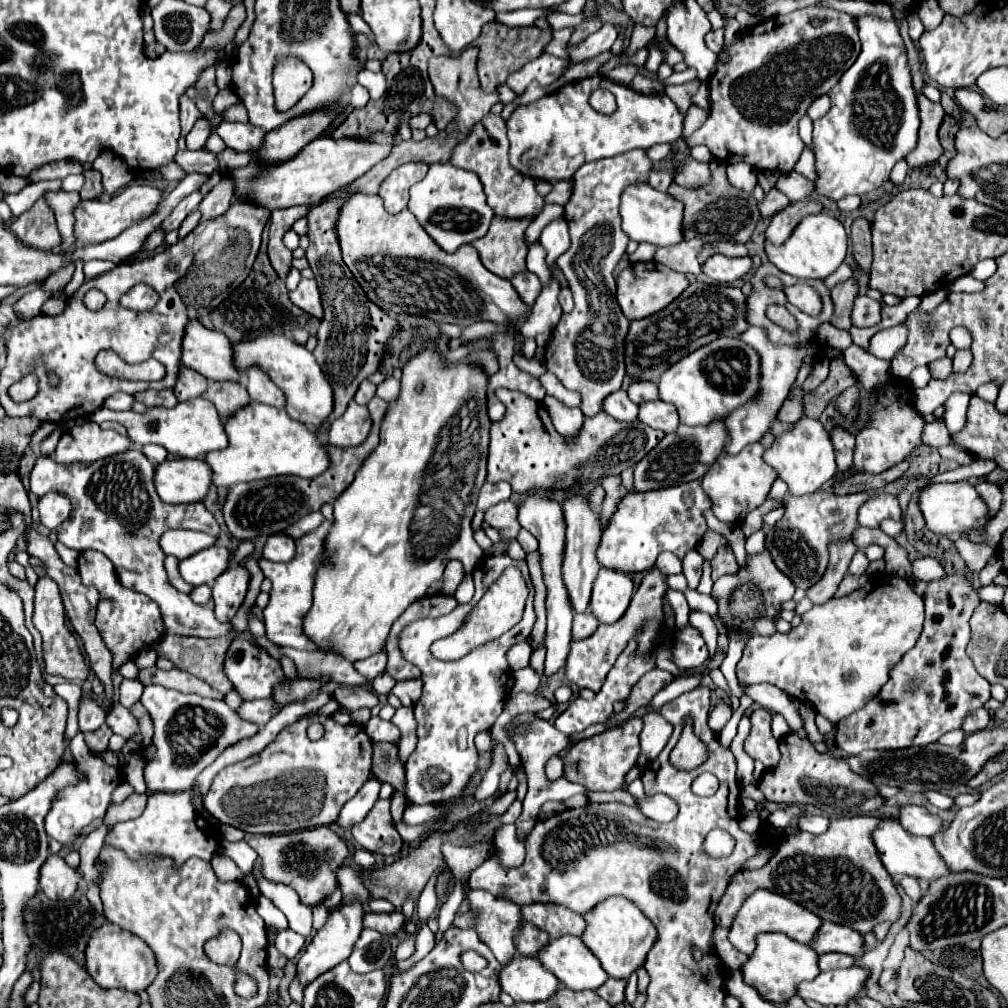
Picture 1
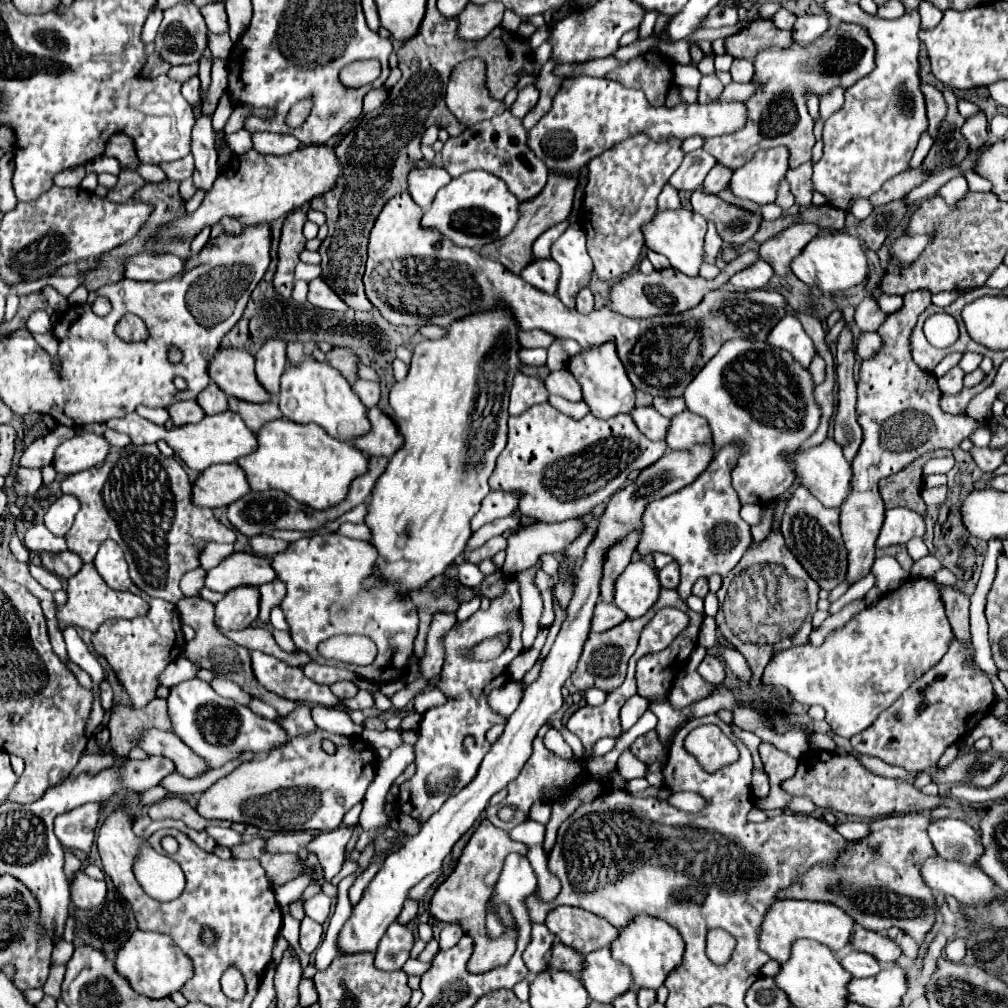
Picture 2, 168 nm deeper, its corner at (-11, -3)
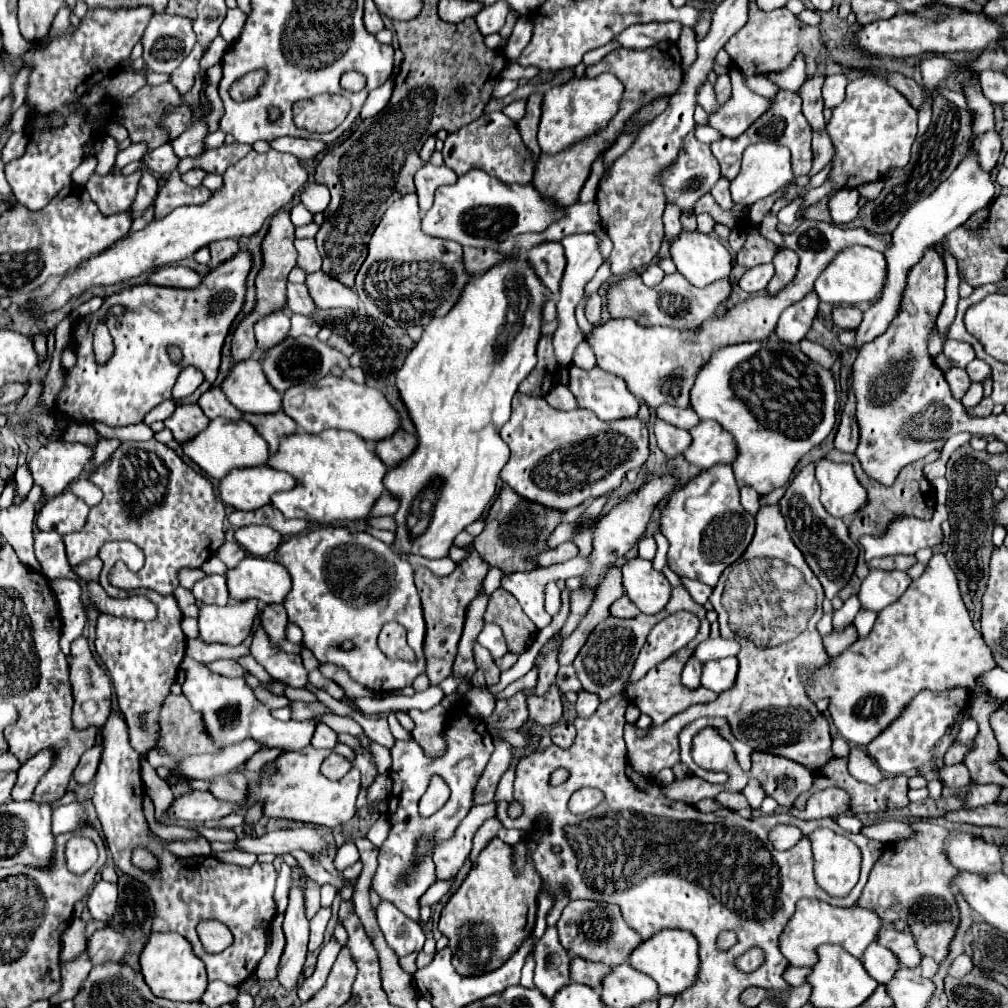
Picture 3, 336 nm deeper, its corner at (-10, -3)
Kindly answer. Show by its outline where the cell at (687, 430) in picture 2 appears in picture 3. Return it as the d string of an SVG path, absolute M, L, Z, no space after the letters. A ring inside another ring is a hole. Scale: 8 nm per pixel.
M703 420L691 430L691 436L693 442L683 456L699 470L713 468L715 464L733 464L739 454L731 434L713 420Z

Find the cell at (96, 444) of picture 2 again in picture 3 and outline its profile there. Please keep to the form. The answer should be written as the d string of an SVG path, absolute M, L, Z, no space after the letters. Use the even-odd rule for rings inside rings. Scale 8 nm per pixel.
M53 440L37 450L27 462L33 482L41 486L43 498L59 496L73 480L79 478L85 464L89 464L93 450L87 444Z

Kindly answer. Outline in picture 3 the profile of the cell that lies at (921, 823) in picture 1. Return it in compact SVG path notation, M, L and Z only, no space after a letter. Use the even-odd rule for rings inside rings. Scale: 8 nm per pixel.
M953 832L953 838L947 842L945 852L951 864L963 872L973 874L991 874L1001 872L1001 852L999 846L993 842L985 842L971 834Z

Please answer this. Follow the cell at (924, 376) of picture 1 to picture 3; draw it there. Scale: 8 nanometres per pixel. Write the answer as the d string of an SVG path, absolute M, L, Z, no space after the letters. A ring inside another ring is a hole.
M947 340L943 348L945 348L945 354L953 360L953 364L955 364L957 368L965 368L965 366L975 358L975 350L973 350L971 344L967 344L967 342Z

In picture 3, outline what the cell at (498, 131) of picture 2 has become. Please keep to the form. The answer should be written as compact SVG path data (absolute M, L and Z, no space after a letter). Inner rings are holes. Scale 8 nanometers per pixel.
M491 112L479 116L479 120L459 128L457 132L451 132L445 140L443 158L445 158L445 166L449 166L457 176L463 176L467 170L479 168L499 178L501 182L527 184L533 180L537 156L533 156L533 152L525 148L527 146L523 144L515 122L509 120L503 112Z

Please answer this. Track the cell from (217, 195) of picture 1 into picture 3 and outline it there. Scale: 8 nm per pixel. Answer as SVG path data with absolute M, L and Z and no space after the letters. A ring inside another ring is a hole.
M219 240L219 242L213 242L209 248L211 248L209 268L217 268L219 264L231 260L231 256L239 252L239 244L235 240Z

